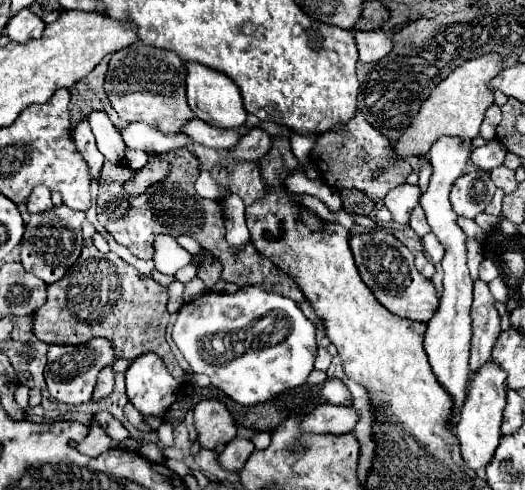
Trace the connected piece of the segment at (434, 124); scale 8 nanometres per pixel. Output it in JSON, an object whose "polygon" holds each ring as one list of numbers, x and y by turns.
{"polygon":[[485,54,483,58,475,58,463,62,457,70,453,70,425,100,419,114,411,122,411,126,401,134,397,144,393,146,395,158,405,160,409,156,425,156,433,142,443,136,455,136,461,140,471,140,479,136,479,126,485,118,485,110,493,104,493,92,489,90,489,80,497,76,501,70,501,56,499,54]]}

